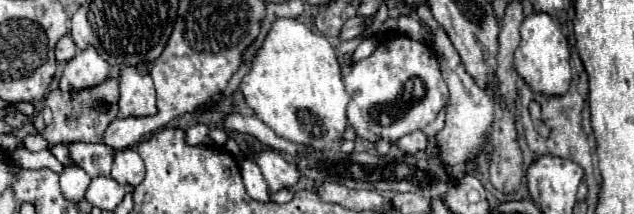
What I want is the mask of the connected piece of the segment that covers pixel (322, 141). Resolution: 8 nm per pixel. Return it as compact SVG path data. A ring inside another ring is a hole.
M276 19L240 83L246 105L276 135L324 149L346 129L348 93L330 41L296 19Z

